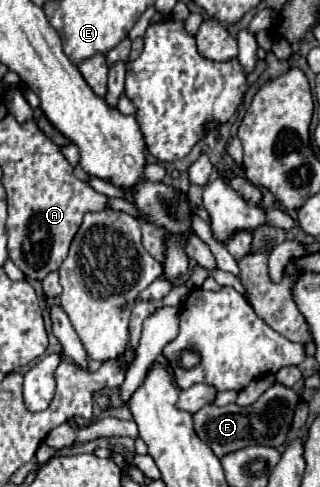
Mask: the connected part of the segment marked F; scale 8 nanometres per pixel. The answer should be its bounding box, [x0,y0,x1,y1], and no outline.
[194,382,302,458]

